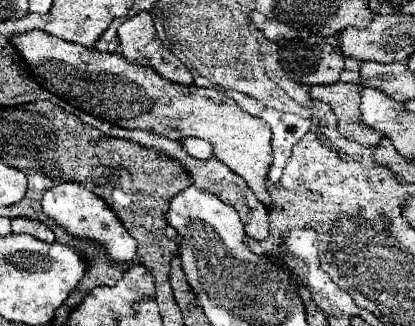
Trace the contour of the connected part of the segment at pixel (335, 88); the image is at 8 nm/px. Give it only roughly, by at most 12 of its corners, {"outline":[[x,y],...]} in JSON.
{"outline":[[314,86],[310,96],[326,102],[338,132],[358,144],[378,146],[360,116],[360,86]]}

